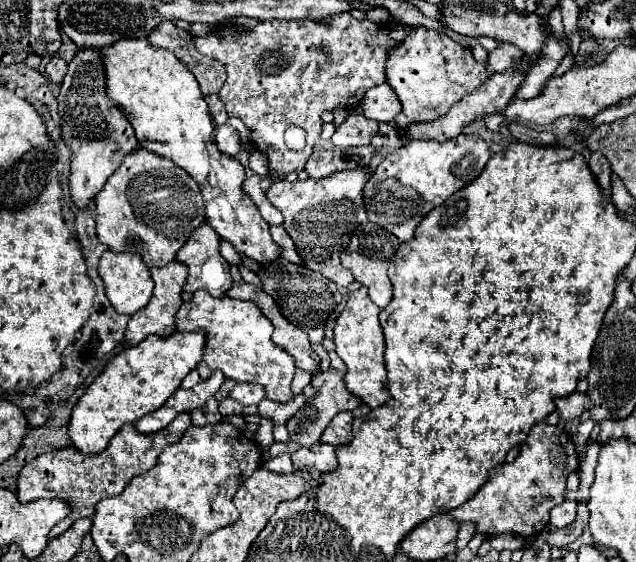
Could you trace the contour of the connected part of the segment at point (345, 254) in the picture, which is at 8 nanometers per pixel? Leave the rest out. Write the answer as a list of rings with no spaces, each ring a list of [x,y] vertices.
[[[362,222],[356,228],[356,234],[352,234],[350,244],[340,254],[342,266],[352,272],[356,282],[368,288],[368,296],[378,308],[388,306],[388,302],[392,300],[392,284],[390,284],[390,278],[386,276],[386,270],[392,264],[392,258],[396,256],[398,246],[400,246],[400,240],[392,238],[392,234],[388,234],[388,230],[384,230],[382,226],[376,226],[372,222]]]

